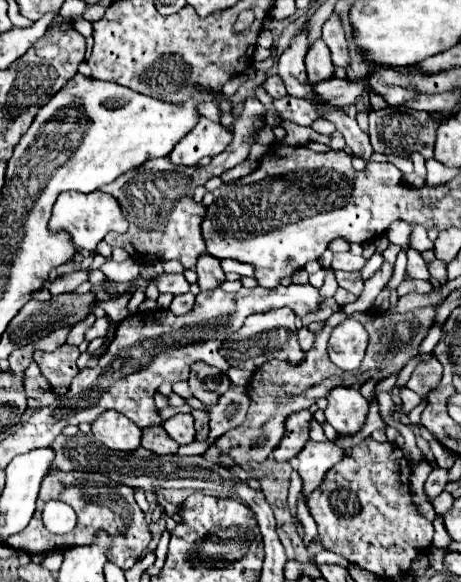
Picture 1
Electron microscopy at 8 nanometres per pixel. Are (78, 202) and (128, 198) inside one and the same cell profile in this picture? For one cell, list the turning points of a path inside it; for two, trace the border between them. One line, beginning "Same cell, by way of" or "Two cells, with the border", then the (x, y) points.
Two cells, with the border (100, 190), (111, 194), (119, 202), (123, 217), (128, 221), (126, 233), (110, 232), (105, 235), (104, 239)

